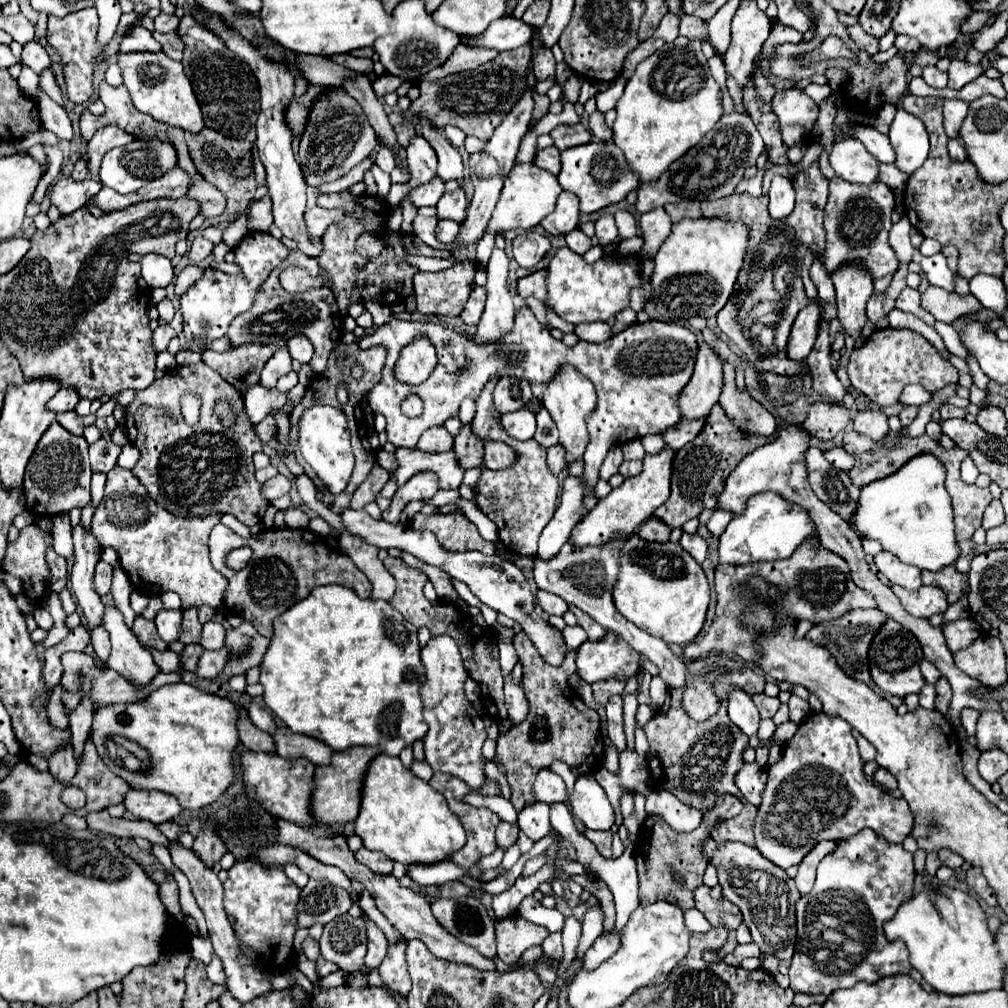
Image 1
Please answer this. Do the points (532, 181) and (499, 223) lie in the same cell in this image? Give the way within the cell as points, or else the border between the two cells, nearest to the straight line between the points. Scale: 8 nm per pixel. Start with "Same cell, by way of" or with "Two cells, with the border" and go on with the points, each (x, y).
Same cell, by way of (518, 202)

